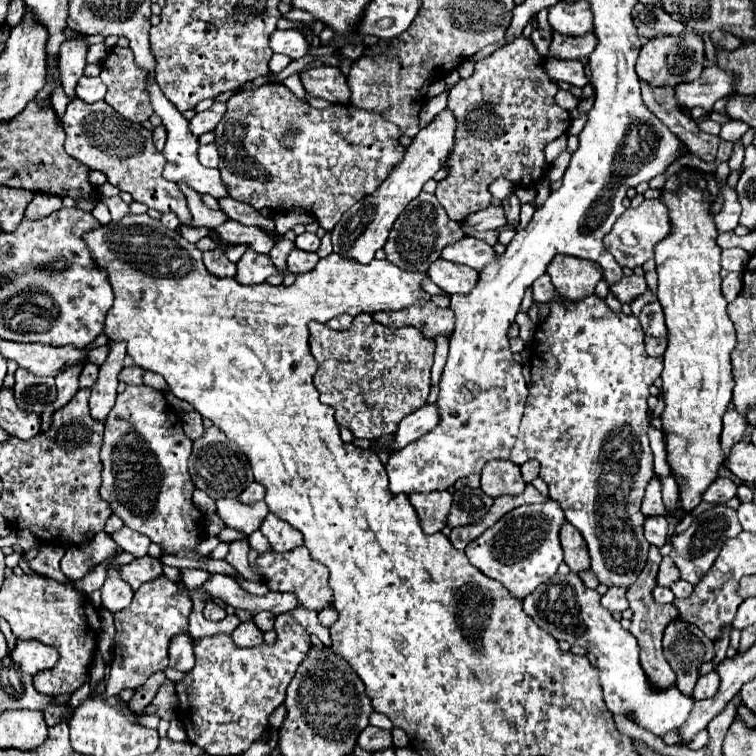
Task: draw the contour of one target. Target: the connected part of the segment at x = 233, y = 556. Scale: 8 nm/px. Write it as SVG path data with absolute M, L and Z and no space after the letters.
M234 540L230 542L230 550L226 556L226 562L232 564L246 580L260 580L260 576L256 576L248 564L248 542L246 540Z

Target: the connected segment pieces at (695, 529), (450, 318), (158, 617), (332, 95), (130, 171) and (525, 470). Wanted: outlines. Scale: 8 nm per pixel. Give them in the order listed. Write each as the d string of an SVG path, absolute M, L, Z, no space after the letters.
M718 504L712 510L706 510L706 512L698 514L692 520L692 524L690 524L688 530L684 530L682 534L674 534L670 538L670 544L672 544L670 558L678 566L680 578L686 580L686 582L690 582L690 584L698 584L702 580L702 576L710 570L710 566L714 564L714 560L718 558L720 548L724 546L724 542L728 538L738 536L740 532L742 532L742 526L738 522L736 510L732 510L732 508L726 508L726 506Z
M432 300L412 304L398 312L374 312L372 318L388 328L414 326L430 340L436 340L436 336L450 336L454 330L454 312L450 308L438 308Z
M158 576L152 582L142 584L134 592L134 600L130 608L114 614L116 624L116 640L114 640L114 656L110 664L110 678L106 682L104 699L120 694L124 688L140 688L154 672L164 670L168 666L168 644L176 634L186 632L188 614L192 610L192 600L186 592L178 588L176 582L166 576Z
M316 66L306 72L300 72L300 80L316 98L324 98L330 104L348 104L350 88L346 84L346 76L336 66Z
M74 98L68 104L68 110L62 118L62 128L66 132L64 148L66 152L88 166L90 170L100 170L108 176L108 182L122 192L132 194L136 202L146 204L158 212L174 212L182 224L190 222L190 210L186 198L174 182L162 178L164 170L164 154L154 148L152 132L142 124L130 122L124 116L118 116L114 108L110 108L104 100L94 104L86 104L80 98Z
M528 460L528 462L524 462L520 468L522 468L522 478L524 478L524 482L532 482L534 478L538 478L540 464L538 464L536 460Z

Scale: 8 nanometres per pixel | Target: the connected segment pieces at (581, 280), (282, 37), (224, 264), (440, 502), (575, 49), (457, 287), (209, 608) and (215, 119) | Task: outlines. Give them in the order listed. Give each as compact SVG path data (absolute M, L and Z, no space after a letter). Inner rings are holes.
M566 254L554 256L554 260L548 264L546 274L552 278L556 292L570 302L580 302L590 296L594 292L594 286L602 278L598 264Z
M276 30L270 38L270 48L274 52L286 54L292 60L298 60L308 54L308 42L298 30Z
M222 248L204 252L204 264L206 264L208 272L212 272L218 278L226 278L226 276L234 276L236 274L236 264L232 264L224 256L224 250Z
M414 492L408 494L408 500L414 506L426 534L436 534L446 526L446 516L452 504L452 496L448 492Z
M588 32L584 36L562 36L554 34L550 44L550 58L588 58L590 52L596 48L598 38L594 32Z
M438 258L428 268L428 278L446 294L468 294L478 282L478 272L462 264L454 264Z
M208 602L206 608L204 608L204 618L206 618L206 620L214 620L214 622L218 622L218 620L226 618L226 610L224 610L222 606L216 606L214 602Z
M214 102L208 110L198 112L192 120L190 120L190 130L194 136L202 136L204 132L210 132L216 128L216 124L222 120L226 112L226 102Z

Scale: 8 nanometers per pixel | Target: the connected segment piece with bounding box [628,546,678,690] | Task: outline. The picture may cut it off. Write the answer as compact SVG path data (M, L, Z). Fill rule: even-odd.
M650 546L650 554L648 554L648 562L642 570L642 574L638 576L638 580L628 588L628 602L630 602L630 608L634 610L634 616L632 616L632 626L630 626L630 632L636 636L638 640L638 646L640 646L640 664L644 668L644 674L646 678L650 680L650 684L656 688L656 690L666 690L670 686L676 684L676 674L674 670L670 668L670 664L666 662L664 654L662 654L662 634L664 634L664 628L676 620L676 614L674 612L674 606L672 604L656 604L654 598L652 598L652 590L656 584L656 576L658 572L658 564L660 564L662 556L658 552L658 548Z

